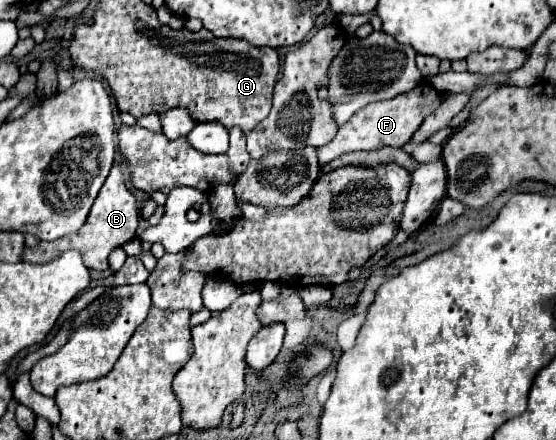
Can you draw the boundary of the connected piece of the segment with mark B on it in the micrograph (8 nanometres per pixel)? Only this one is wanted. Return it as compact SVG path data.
M117 165L107 175L107 181L103 183L103 187L101 187L101 191L97 195L97 199L95 199L95 203L91 207L91 213L89 213L85 225L77 233L73 233L69 237L61 237L57 241L41 241L35 247L27 247L25 253L23 253L23 261L29 261L29 263L47 263L47 261L59 257L59 253L75 249L75 251L81 253L83 263L89 269L105 271L105 269L109 269L109 263L107 263L109 253L113 249L121 247L123 243L131 241L135 237L137 225L139 225L139 207L137 207L137 201L135 201L133 193L125 185L125 177L121 173L121 165Z

